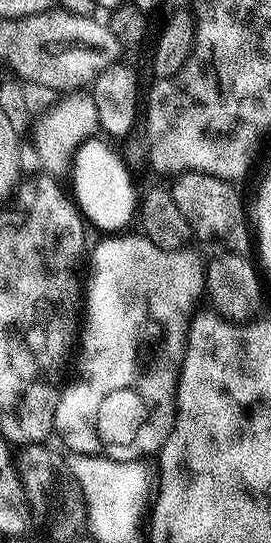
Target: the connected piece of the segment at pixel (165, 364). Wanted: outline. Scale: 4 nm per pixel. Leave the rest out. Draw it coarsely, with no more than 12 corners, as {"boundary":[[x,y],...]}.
{"boundary":[[102,237],[77,379],[73,454],[156,455],[207,266]]}

